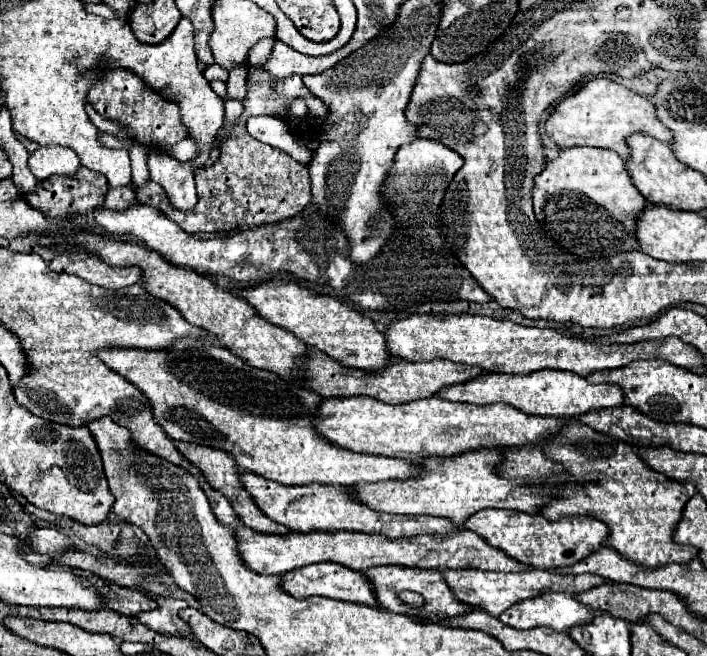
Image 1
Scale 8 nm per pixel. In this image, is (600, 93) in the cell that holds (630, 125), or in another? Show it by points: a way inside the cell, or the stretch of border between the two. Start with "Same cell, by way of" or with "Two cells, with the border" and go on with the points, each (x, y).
Same cell, by way of (618, 110)

